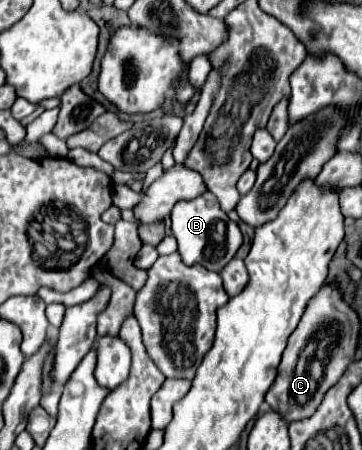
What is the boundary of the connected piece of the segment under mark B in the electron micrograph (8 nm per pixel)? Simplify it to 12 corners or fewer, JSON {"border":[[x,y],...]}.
{"border":[[212,192],[180,200],[172,234],[186,264],[220,272],[242,232]]}

